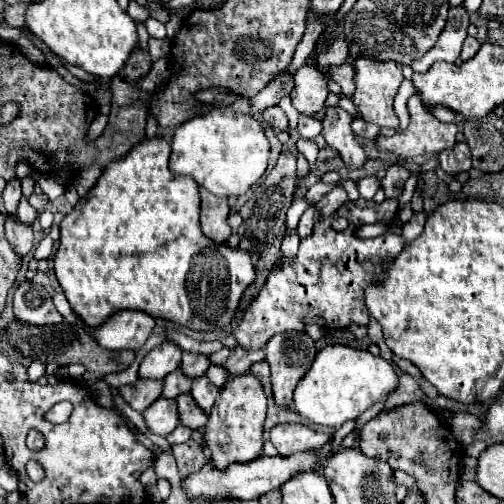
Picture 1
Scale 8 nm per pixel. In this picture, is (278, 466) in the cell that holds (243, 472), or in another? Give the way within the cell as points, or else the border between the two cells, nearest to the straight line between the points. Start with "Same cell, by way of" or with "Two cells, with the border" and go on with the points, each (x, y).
Same cell, by way of (260, 471)

